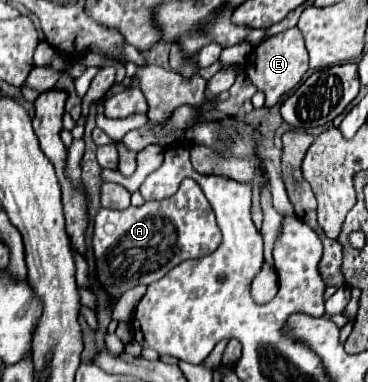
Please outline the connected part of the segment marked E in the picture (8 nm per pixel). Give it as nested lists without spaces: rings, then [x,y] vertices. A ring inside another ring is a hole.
[[[293,27],[255,47],[247,59],[245,75],[253,81],[257,91],[265,93],[265,107],[275,107],[281,101],[281,97],[289,93],[303,79],[307,69],[309,69],[309,57],[303,35],[297,27]]]

